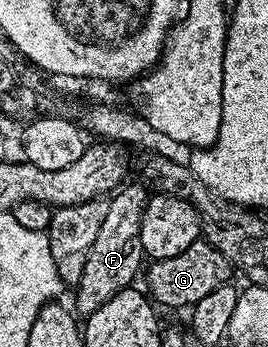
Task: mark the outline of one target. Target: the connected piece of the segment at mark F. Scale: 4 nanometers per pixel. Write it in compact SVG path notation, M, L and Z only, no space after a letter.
M128 182L116 190L108 200L106 218L95 235L91 251L88 252L86 266L80 283L75 287L76 312L83 317L98 310L103 303L113 298L119 291L130 288L136 277L141 261L144 262L144 249L139 237L141 215L149 198L148 188L144 184Z

